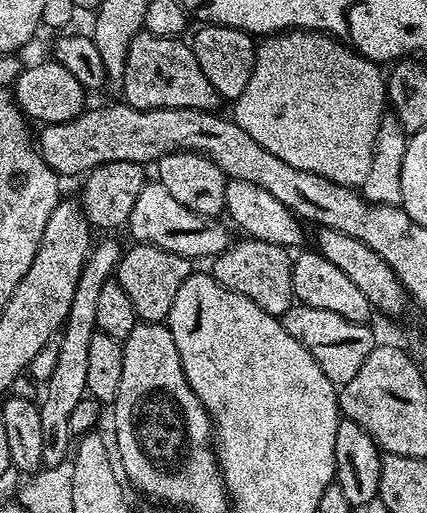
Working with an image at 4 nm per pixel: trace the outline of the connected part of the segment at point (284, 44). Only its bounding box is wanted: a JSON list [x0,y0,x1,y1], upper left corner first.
[233,30,387,186]

